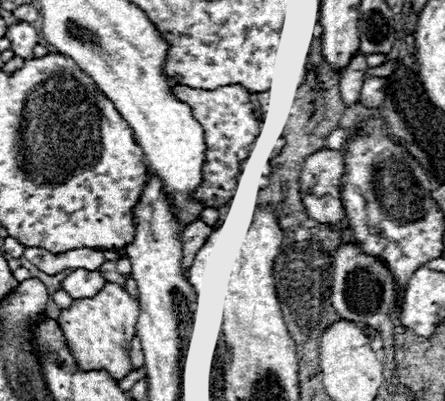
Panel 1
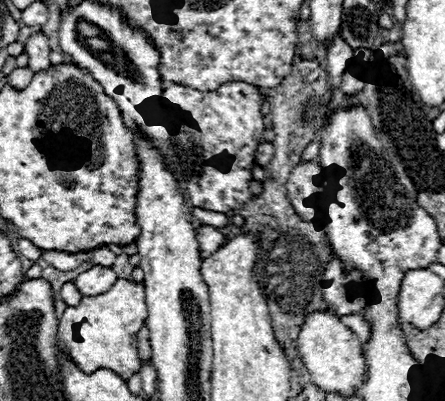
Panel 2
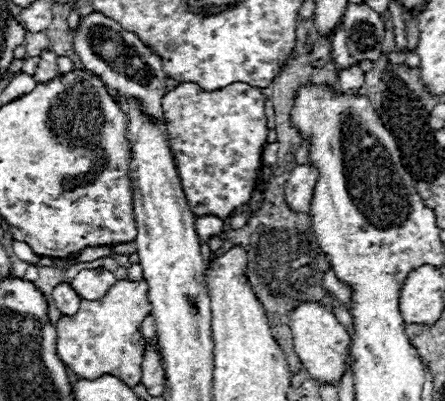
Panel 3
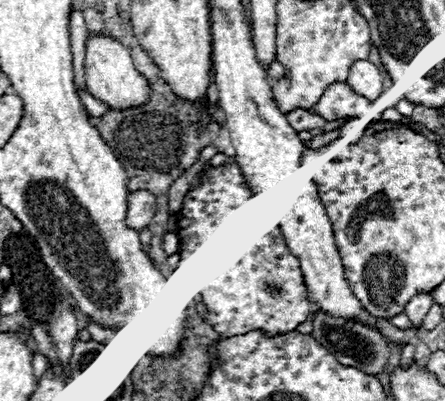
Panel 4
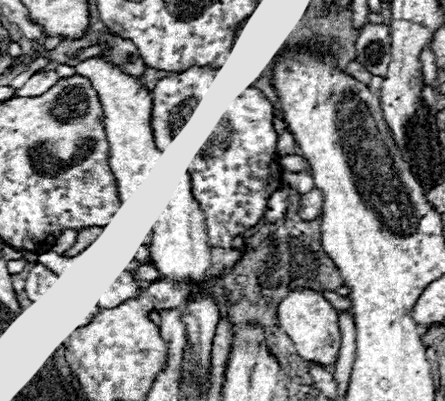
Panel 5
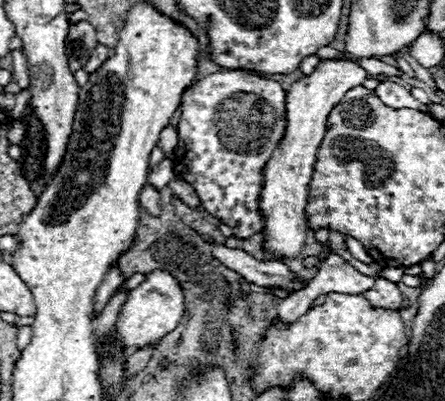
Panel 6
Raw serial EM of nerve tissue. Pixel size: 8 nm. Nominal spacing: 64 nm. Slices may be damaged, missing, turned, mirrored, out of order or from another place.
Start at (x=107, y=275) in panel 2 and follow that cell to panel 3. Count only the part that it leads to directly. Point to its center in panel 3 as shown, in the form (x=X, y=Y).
(x=91, y=284)

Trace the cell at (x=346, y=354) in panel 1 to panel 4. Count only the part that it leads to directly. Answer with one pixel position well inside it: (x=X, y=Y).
(x=111, y=76)

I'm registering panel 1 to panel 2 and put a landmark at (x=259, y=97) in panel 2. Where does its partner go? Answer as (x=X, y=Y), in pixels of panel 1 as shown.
(x=252, y=97)

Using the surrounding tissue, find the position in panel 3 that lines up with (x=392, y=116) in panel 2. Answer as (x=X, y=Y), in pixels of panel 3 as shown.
(x=394, y=112)

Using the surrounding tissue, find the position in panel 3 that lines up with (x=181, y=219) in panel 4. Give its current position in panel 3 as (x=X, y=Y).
(x=259, y=177)

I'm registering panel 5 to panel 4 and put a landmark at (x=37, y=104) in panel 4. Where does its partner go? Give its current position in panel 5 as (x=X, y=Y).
(x=395, y=312)

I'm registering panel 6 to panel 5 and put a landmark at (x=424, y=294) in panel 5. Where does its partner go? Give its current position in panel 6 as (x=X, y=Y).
(x=27, y=288)

